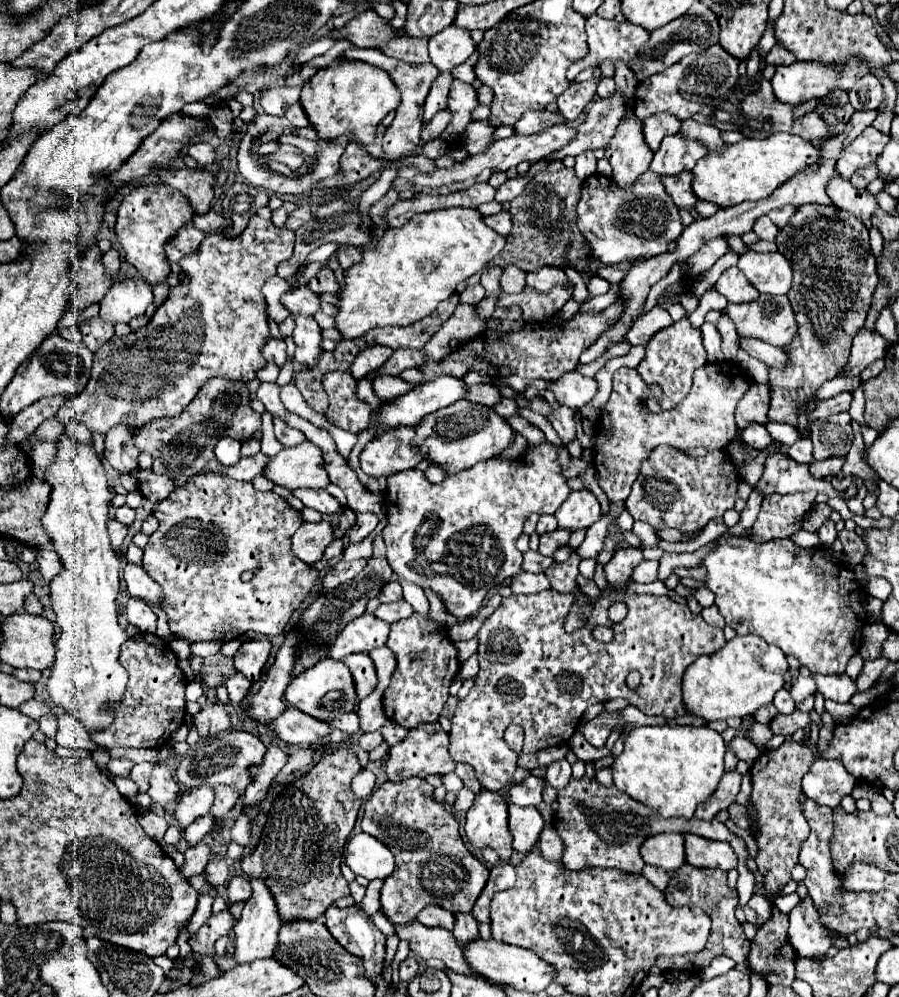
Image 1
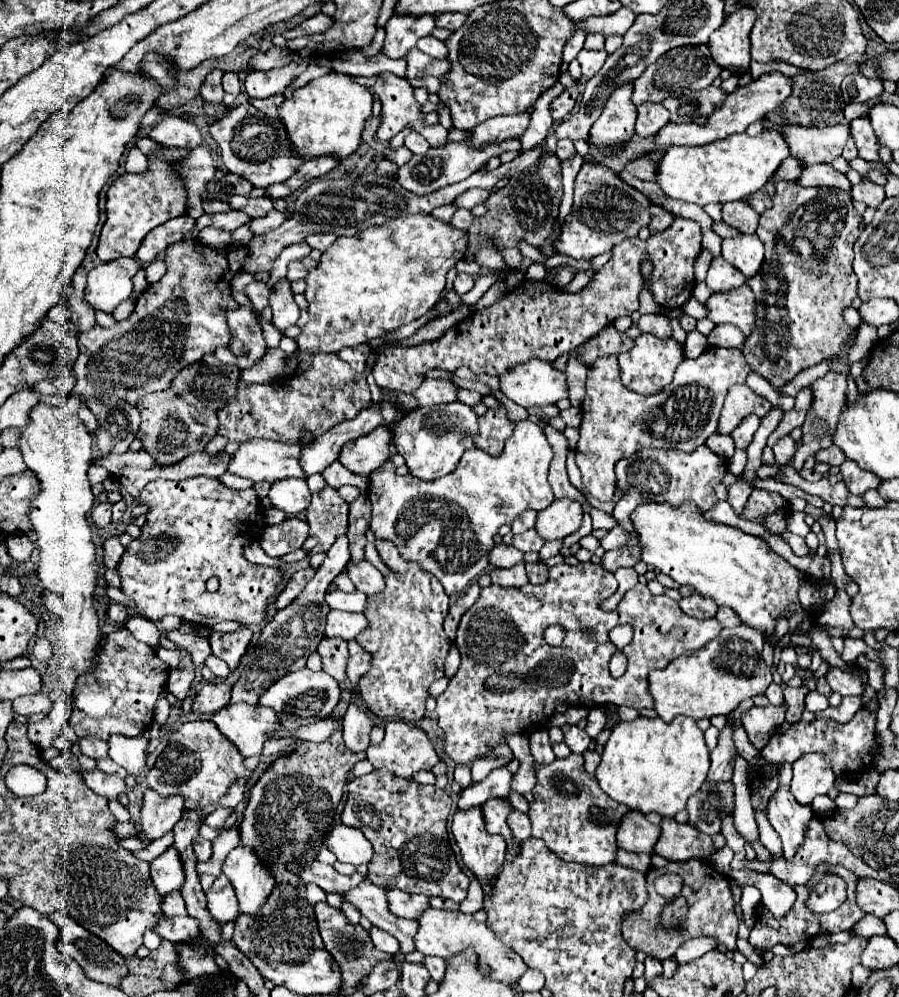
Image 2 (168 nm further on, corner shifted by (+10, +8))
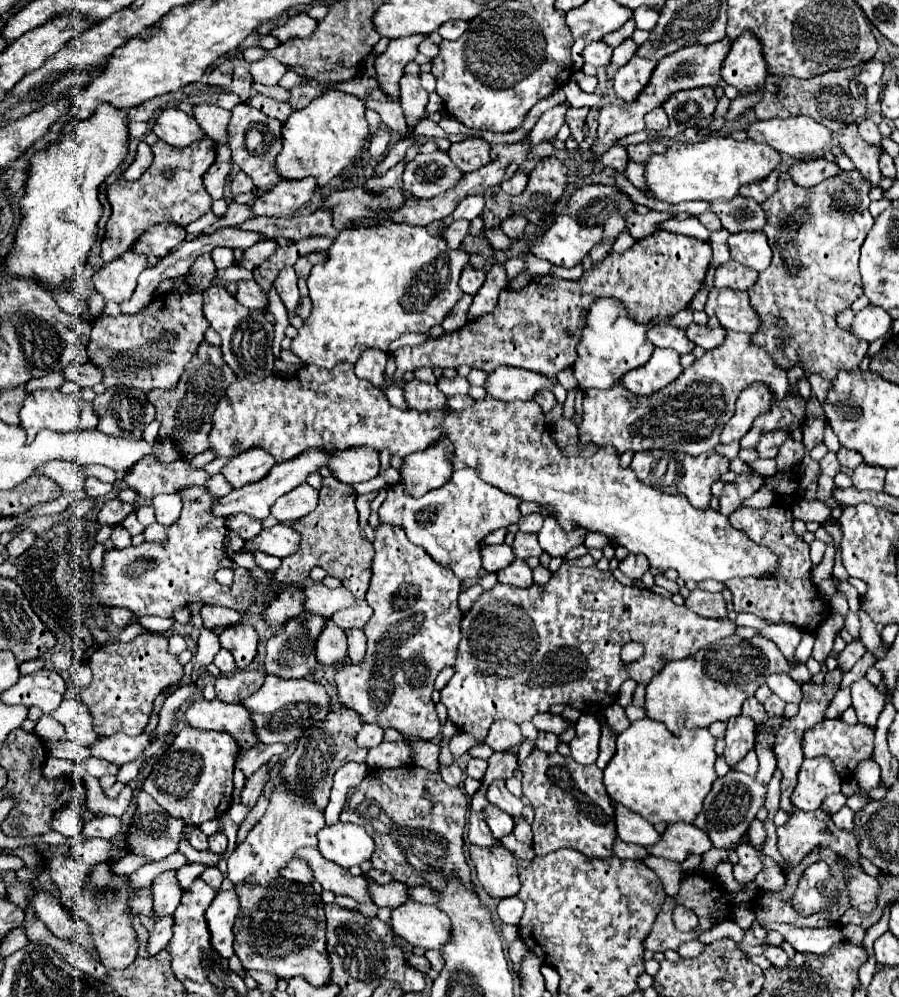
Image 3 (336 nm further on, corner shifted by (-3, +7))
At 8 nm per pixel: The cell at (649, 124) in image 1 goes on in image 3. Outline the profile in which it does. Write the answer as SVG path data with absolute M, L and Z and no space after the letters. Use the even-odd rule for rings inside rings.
M656 108L656 110L648 112L644 120L646 120L646 128L652 130L652 132L660 132L660 130L668 128L668 116L662 108Z

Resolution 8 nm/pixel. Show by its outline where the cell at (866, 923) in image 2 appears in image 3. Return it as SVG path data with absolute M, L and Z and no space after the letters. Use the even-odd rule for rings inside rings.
M846 924L846 926L842 926L842 934L844 934L844 940L848 944L862 946L862 940L866 936L866 928L860 928L860 926L854 926L854 924Z

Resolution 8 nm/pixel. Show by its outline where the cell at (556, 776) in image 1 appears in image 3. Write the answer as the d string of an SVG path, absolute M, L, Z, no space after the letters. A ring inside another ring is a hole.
M540 732L538 740L536 740L536 748L544 750L544 752L556 752L558 744L560 744L560 740L558 740L558 736L552 734L552 732Z

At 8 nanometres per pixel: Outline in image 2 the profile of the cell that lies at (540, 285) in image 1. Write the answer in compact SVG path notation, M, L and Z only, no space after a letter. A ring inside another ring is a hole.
M505 249L505 251L501 253L501 257L505 259L505 263L507 263L511 269L519 269L519 263L521 263L521 259L523 259L517 249Z

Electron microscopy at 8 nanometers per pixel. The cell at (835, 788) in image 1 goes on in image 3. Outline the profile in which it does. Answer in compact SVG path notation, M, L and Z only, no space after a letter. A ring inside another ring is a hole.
M824 756L806 758L798 772L798 784L792 794L792 804L798 810L818 810L830 794L840 792L840 786L842 780L840 776L836 776L832 760Z

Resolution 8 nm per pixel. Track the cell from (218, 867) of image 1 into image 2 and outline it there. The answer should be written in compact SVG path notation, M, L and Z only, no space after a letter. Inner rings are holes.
M199 837L199 839L193 841L191 845L193 845L193 851L195 851L195 855L197 855L199 861L207 861L207 859L211 857L211 841Z

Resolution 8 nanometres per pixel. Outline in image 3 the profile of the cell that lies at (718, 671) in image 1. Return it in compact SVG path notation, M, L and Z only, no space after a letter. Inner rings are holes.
M734 634L684 660L666 664L666 668L660 670L646 686L646 716L664 722L672 734L680 732L680 718L684 718L682 726L686 730L706 728L718 720L726 722L742 714L744 700L754 696L754 692L766 684L770 674L788 674L790 670L790 664L772 640L764 636L744 640Z

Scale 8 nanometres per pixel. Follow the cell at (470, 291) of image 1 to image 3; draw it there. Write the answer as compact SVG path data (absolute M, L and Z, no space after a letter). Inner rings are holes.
M464 268L462 276L460 276L460 288L466 292L466 294L476 294L480 290L480 286L484 284L486 280L486 274L484 270L476 270L476 268Z

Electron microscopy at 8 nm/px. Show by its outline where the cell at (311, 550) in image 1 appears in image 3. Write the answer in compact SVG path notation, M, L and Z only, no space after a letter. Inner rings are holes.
M278 524L278 526L262 530L256 538L248 540L244 548L260 550L270 556L284 558L284 556L290 556L292 552L296 552L296 548L300 548L300 532L296 532L292 526Z

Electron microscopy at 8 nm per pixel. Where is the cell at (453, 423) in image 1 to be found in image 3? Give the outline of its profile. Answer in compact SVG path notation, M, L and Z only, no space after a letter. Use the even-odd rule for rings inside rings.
M440 440L440 444L432 444L432 448L424 448L424 452L408 454L402 466L402 482L414 498L444 486L452 474L452 446L448 440Z

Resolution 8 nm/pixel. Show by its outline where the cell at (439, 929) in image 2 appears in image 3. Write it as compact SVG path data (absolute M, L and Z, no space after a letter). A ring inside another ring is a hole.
M408 902L392 910L392 930L406 938L410 946L420 946L424 950L438 950L452 938L448 916L436 906L418 902Z

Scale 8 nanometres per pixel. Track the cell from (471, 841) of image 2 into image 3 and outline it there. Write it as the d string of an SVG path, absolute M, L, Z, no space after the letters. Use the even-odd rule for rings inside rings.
M500 842L500 848L476 848L470 844L470 858L484 890L492 898L510 898L520 890L518 864L514 854Z

